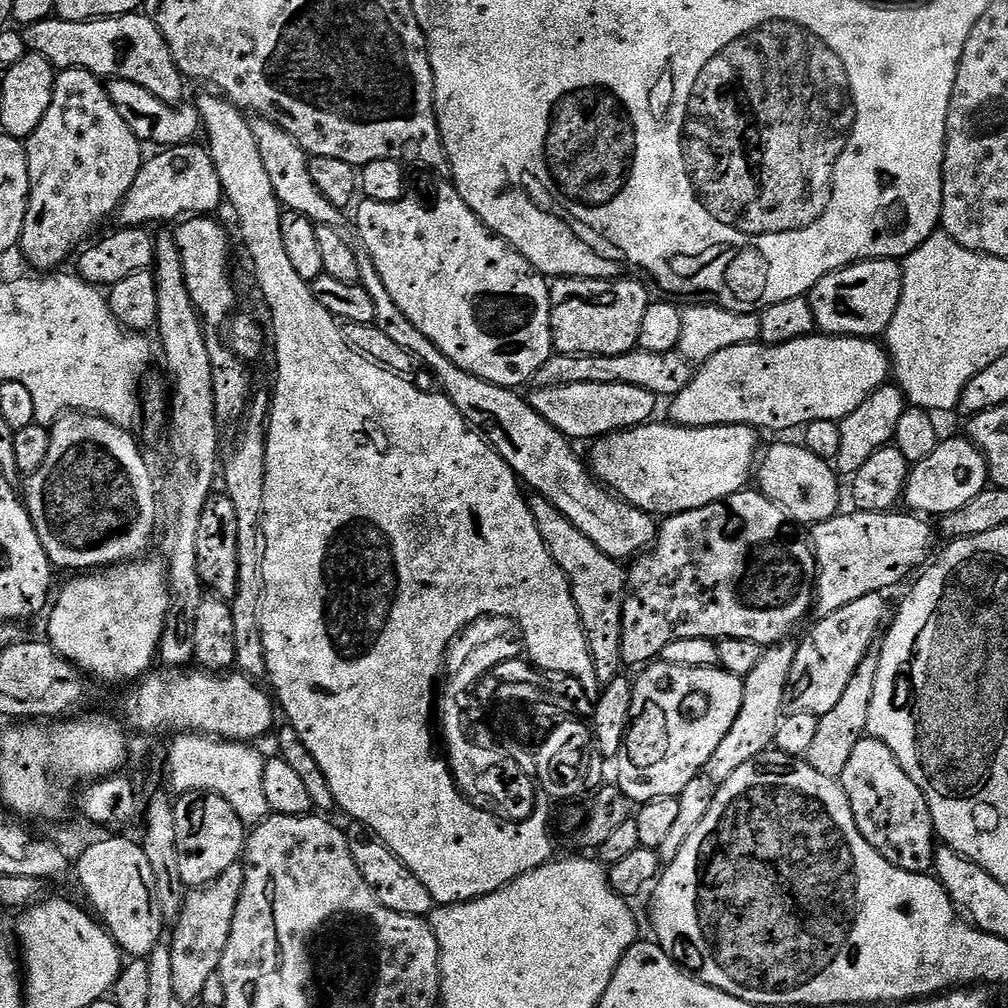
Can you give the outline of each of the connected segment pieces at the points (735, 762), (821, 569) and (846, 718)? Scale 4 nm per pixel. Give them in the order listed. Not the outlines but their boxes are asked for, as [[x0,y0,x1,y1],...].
[[703,642,797,786],[810,510,934,618],[807,647,879,780]]

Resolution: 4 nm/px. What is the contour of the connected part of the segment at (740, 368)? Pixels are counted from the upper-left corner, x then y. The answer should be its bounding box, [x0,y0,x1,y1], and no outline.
[670,334,889,430]

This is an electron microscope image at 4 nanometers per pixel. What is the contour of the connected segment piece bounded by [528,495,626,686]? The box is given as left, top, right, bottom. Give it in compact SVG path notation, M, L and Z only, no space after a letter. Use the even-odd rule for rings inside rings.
M533 495L528 505L534 516L534 526L546 542L546 550L558 562L558 566L572 587L574 606L580 615L580 624L586 634L590 658L594 662L596 677L601 686L609 684L615 676L621 675L622 665L622 606L626 592L626 572L621 561L610 558L558 510L546 498Z

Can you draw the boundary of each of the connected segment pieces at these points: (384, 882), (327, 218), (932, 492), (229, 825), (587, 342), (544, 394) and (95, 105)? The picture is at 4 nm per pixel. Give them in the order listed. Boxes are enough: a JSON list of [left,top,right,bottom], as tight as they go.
[[346,822,434,917],[251,118,345,229],[903,438,989,518],[175,792,246,889],[551,278,650,356],[530,382,658,441],[18,68,142,274]]

